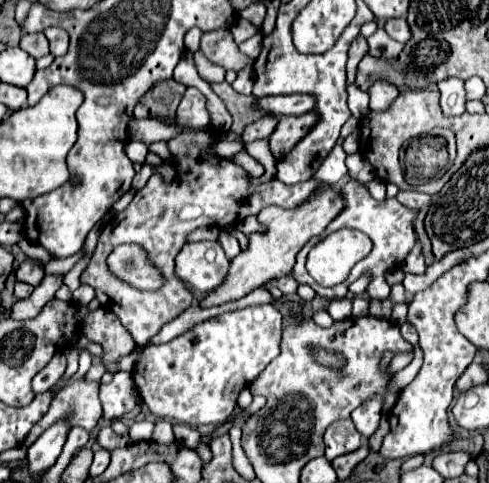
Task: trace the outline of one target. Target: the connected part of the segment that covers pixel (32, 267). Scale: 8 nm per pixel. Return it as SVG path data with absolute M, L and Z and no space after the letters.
M23 261L19 265L19 269L15 271L15 277L17 281L23 281L23 283L29 283L29 285L39 285L39 281L43 279L43 267L37 265L35 261Z

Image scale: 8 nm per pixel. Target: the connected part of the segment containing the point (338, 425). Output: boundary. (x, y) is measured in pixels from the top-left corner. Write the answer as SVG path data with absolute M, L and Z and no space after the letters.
M339 419L325 431L325 457L333 461L339 455L351 453L361 447L361 433L351 419Z

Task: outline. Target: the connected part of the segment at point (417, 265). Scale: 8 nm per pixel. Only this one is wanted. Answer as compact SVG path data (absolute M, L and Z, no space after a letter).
M417 243L415 249L409 253L409 257L405 259L405 263L403 263L403 271L405 271L405 273L423 275L425 269L427 269L427 265L425 265L425 259L423 259L423 255L421 255L421 245Z

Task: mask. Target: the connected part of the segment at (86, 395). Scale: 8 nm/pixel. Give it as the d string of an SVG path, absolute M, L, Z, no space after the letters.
M83 379L75 381L69 387L63 387L55 395L55 401L51 403L43 419L29 431L23 445L29 447L45 429L55 425L57 421L65 421L69 427L83 427L87 431L93 431L103 415L97 389L99 383L87 383Z

